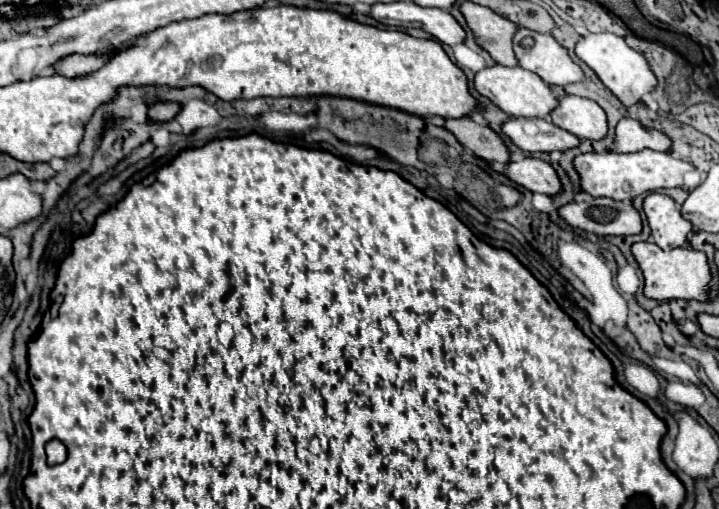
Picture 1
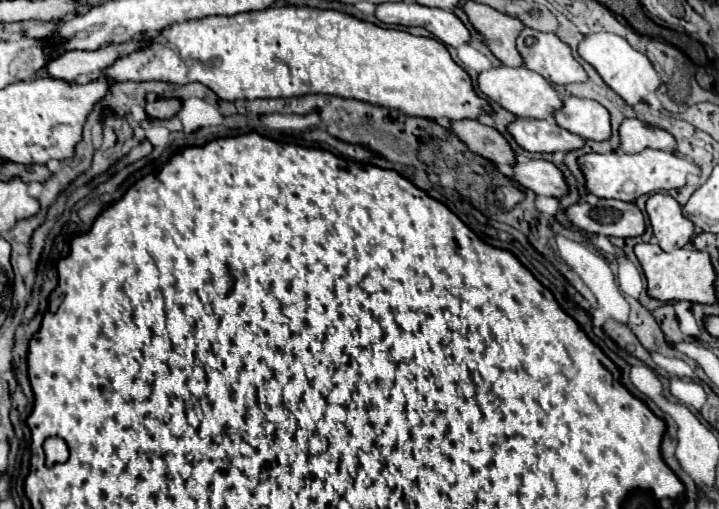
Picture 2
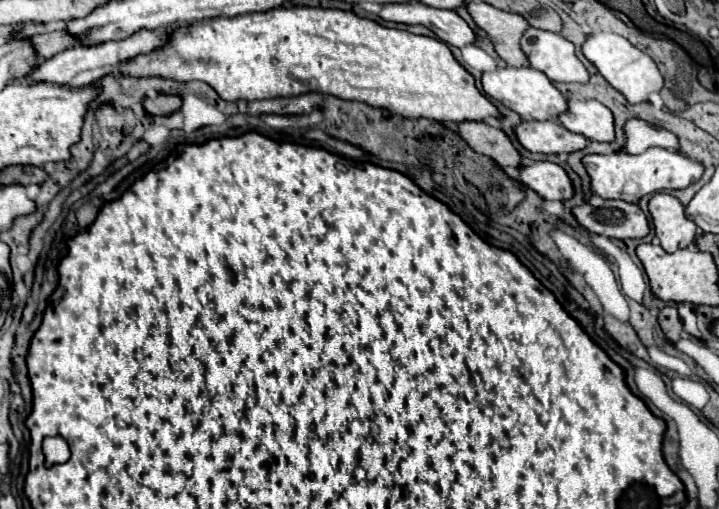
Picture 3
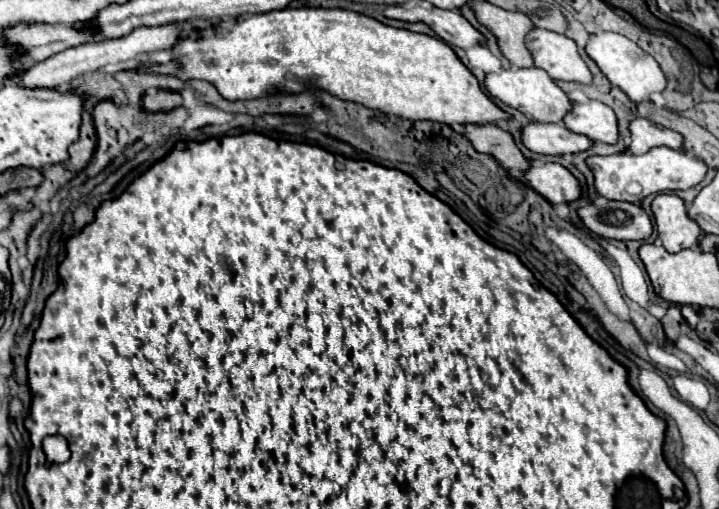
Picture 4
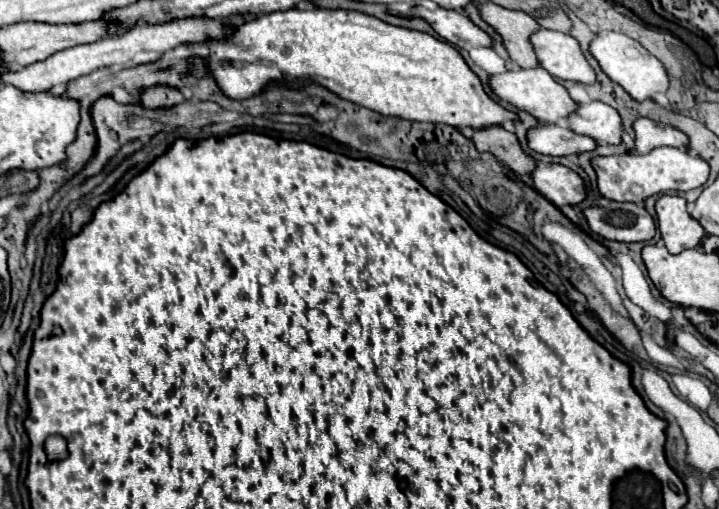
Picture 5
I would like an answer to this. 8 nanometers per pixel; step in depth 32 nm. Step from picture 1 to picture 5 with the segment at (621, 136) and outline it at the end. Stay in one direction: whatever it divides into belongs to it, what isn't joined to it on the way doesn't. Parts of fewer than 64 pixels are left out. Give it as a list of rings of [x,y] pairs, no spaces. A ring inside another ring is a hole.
[[[638,118],[634,124],[634,148],[638,154],[648,154],[652,148],[658,146],[672,146],[684,150],[688,144],[688,136],[682,132],[676,132],[676,128],[668,128],[666,124],[656,124],[648,118]]]

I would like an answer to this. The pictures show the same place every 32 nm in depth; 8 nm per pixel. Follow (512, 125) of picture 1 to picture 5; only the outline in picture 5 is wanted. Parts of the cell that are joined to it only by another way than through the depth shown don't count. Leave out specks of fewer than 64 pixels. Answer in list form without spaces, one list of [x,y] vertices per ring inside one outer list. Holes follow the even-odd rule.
[[[538,124],[526,132],[528,148],[548,156],[568,156],[594,150],[596,142],[590,136],[580,136],[556,124]]]

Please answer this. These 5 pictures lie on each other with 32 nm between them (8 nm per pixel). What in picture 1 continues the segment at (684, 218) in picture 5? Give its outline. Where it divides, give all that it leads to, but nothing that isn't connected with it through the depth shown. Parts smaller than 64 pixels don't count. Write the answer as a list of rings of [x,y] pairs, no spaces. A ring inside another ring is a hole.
[[[652,192],[644,198],[642,208],[650,226],[650,236],[662,250],[672,250],[688,242],[692,224],[680,216],[680,210],[670,196]]]

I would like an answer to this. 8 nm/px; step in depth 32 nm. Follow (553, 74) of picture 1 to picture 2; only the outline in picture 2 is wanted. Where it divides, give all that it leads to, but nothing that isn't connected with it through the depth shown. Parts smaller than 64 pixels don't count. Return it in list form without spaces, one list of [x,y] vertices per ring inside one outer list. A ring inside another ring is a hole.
[[[524,28],[516,38],[518,54],[522,56],[522,66],[538,72],[550,84],[572,84],[588,80],[584,68],[574,60],[572,50],[556,34],[536,32]],[[526,38],[534,38],[532,46],[526,46]]]

